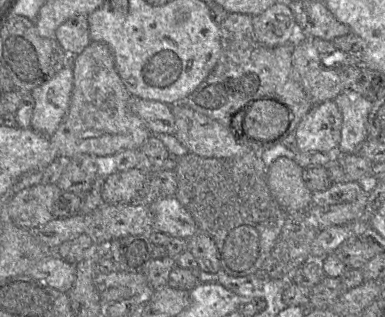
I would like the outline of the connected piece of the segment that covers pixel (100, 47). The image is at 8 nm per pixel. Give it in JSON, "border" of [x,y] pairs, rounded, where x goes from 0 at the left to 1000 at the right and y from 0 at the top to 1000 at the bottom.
{"border":[[[236,129],[203,174],[184,186],[190,215],[190,281],[179,344],[148,413],[127,432],[140,492],[177,505],[203,486],[236,486],[262,505],[281,505],[319,473],[361,473],[395,426],[379,391],[338,344],[340,297],[327,284],[301,224],[296,180],[283,145],[268,132]]]}

